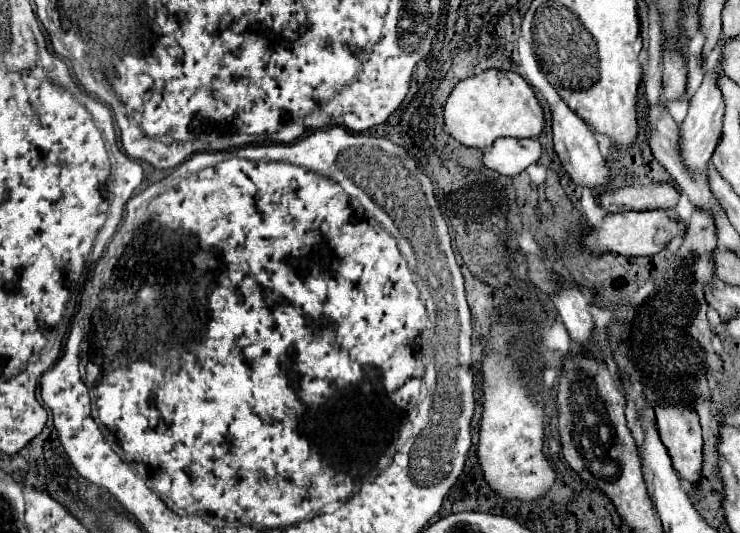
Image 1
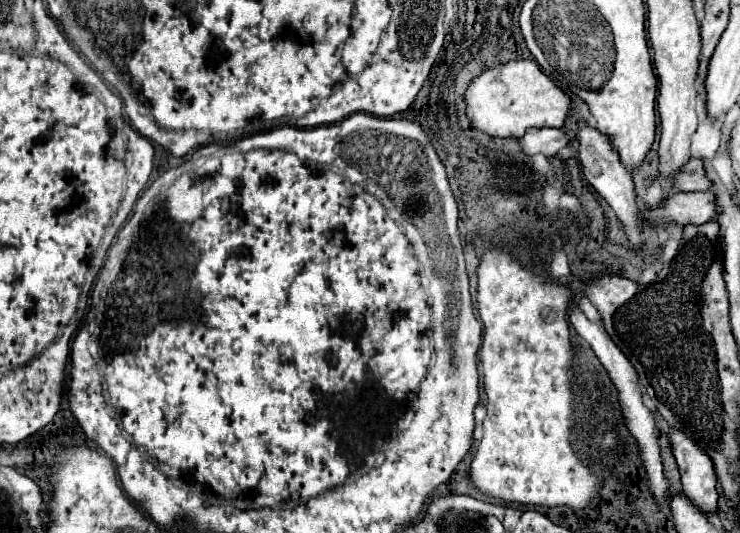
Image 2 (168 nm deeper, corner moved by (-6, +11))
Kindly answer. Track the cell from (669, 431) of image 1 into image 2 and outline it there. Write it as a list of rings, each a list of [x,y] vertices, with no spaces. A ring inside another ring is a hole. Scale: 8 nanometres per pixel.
[[[681,429],[669,431],[669,443],[677,459],[683,491],[703,511],[717,511],[717,489],[715,469],[711,457]]]

